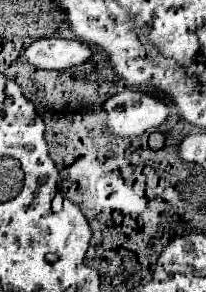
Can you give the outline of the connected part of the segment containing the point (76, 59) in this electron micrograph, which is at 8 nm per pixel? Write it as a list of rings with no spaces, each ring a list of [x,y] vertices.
[[[42,38],[26,48],[26,58],[36,68],[66,70],[84,64],[92,58],[92,48],[80,40]]]

